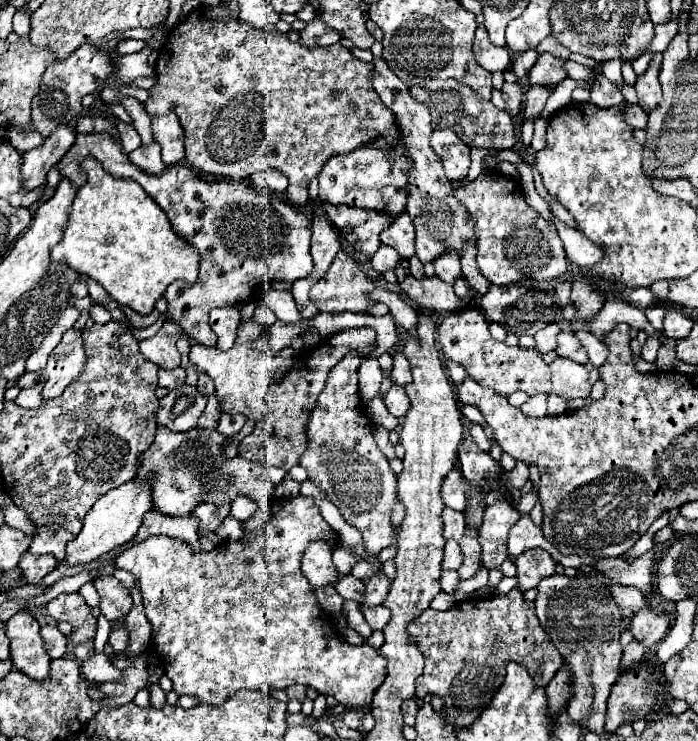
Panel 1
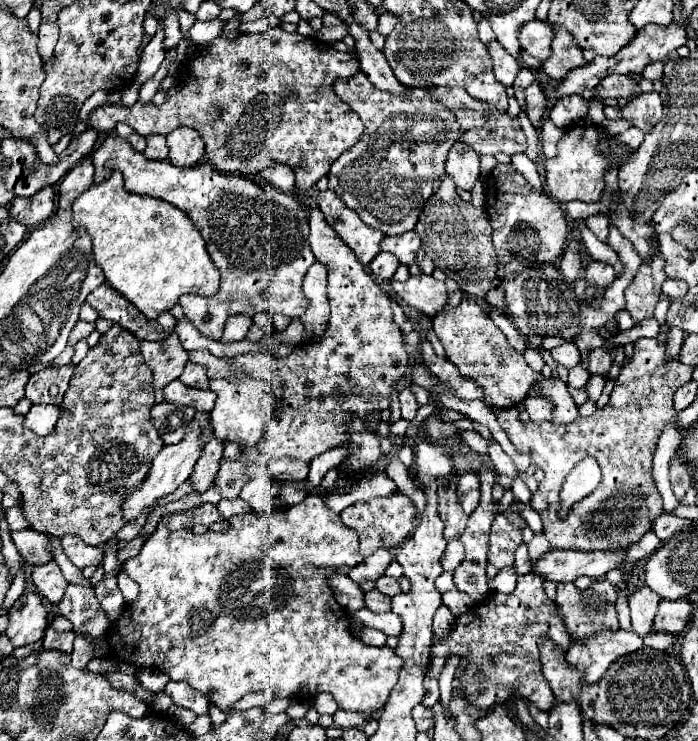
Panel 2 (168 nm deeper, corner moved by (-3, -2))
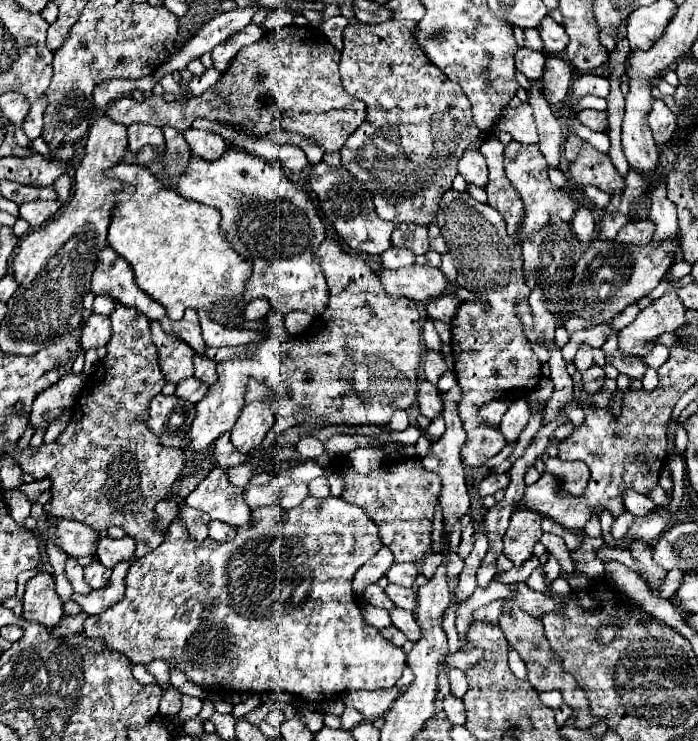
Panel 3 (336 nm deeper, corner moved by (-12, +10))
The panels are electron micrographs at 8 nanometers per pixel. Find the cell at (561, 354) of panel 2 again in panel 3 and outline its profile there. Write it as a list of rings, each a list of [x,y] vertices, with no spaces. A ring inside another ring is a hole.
[[[580,344],[578,352],[574,356],[574,364],[576,364],[578,370],[586,370],[588,366],[594,364],[594,360],[592,360],[592,348],[588,344]]]

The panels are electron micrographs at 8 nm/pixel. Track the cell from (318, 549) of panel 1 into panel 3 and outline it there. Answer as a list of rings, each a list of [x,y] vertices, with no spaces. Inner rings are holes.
[[[370,584],[370,588],[366,588],[362,594],[360,594],[360,602],[368,602],[372,606],[378,606],[378,608],[386,608],[390,610],[394,604],[388,600],[388,596],[384,594],[384,590],[376,584]]]

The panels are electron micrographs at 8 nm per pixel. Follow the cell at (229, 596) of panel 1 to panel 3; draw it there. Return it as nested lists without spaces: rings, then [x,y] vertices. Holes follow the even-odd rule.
[[[306,496],[304,502],[296,508],[284,510],[278,504],[270,504],[264,508],[252,510],[252,520],[248,528],[236,528],[236,536],[228,542],[216,542],[216,540],[194,540],[188,536],[188,530],[182,520],[174,520],[166,528],[164,542],[150,554],[136,558],[130,566],[130,572],[126,576],[126,594],[124,600],[104,610],[104,614],[88,616],[84,623],[84,634],[88,638],[102,638],[106,648],[112,648],[124,656],[128,656],[134,664],[148,664],[152,660],[174,660],[178,668],[186,674],[186,678],[194,684],[198,684],[204,690],[236,690],[236,692],[268,692],[268,690],[282,690],[288,694],[302,696],[306,702],[318,702],[318,700],[330,700],[336,694],[348,692],[348,690],[378,690],[378,688],[392,688],[396,680],[402,676],[402,670],[406,668],[406,652],[404,648],[396,648],[392,642],[384,640],[380,632],[372,626],[368,626],[362,620],[360,606],[352,594],[352,578],[354,572],[370,560],[378,550],[382,548],[378,538],[378,528],[368,520],[366,512],[362,508],[356,508],[342,498],[326,496],[326,498],[314,498]]]

